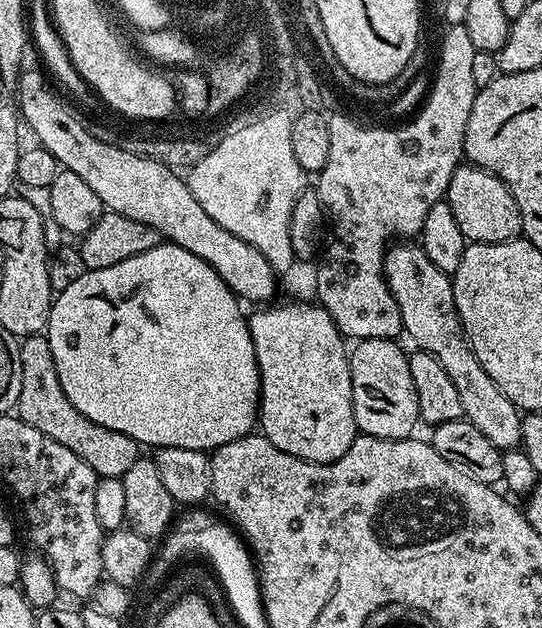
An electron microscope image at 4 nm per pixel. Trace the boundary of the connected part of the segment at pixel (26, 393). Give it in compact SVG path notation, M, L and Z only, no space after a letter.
M47 335L26 336L20 340L20 361L22 362L22 390L18 415L20 419L30 422L34 430L42 430L42 434L54 438L54 442L62 442L66 450L74 450L82 462L86 462L101 478L116 476L122 478L136 460L141 459L142 448L134 438L122 434L118 430L106 430L106 426L98 426L98 422L90 422L86 414L82 414L66 398L66 390L62 390L62 382L58 382L58 370L54 366L54 354L50 354Z

